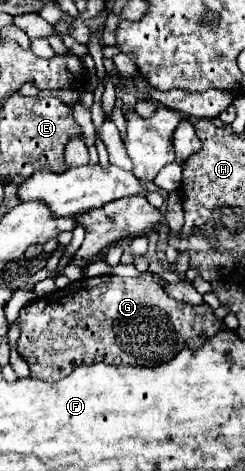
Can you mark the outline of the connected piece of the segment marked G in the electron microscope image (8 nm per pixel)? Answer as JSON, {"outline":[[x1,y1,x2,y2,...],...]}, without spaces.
{"outline":[[142,274,136,278,120,276,96,276,72,282,68,288,56,290,50,296,36,298,20,310,18,318,20,338,16,342,18,354,28,362,30,376,38,380,60,380,80,364,128,364,128,366,158,366,178,356,184,348,200,348,206,334,216,334,222,328,208,304,190,306,178,302,166,294,166,290,150,276]]}

